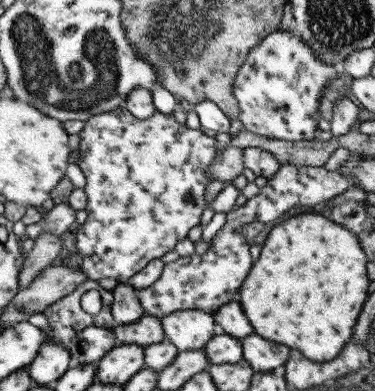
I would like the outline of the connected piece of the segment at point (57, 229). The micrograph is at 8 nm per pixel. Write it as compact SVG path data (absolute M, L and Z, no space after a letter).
M58 203L49 211L44 211L41 219L24 226L25 237L35 239L41 232L51 232L51 234L59 235L65 231L71 222L75 219L75 210L69 207L67 203Z

